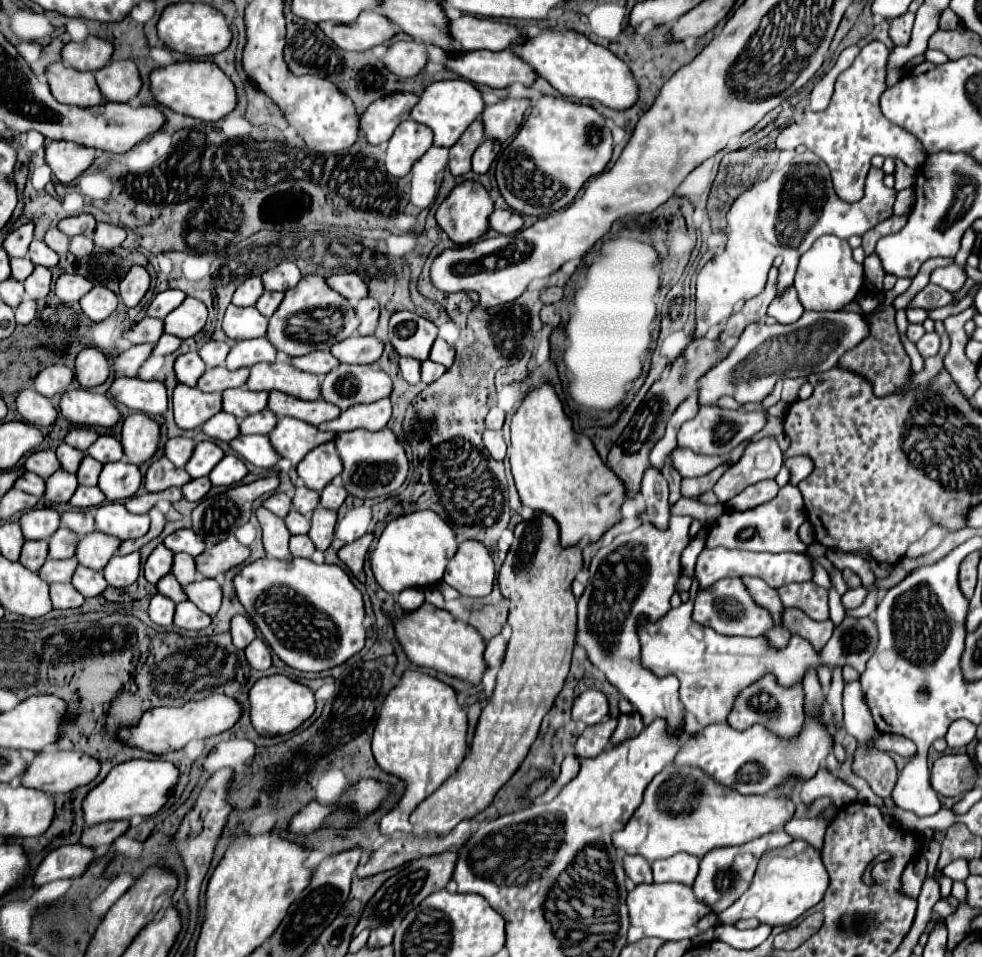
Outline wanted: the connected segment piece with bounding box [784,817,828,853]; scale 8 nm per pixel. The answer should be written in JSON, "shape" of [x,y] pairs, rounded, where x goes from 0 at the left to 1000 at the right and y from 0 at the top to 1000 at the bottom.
{"shape":[[[837,854],[807,856],[807,860],[802,864],[798,864],[798,868],[802,868],[802,873],[807,873],[809,877],[819,877],[821,881],[827,881],[827,885],[837,891],[841,864],[843,864],[843,858]]]}

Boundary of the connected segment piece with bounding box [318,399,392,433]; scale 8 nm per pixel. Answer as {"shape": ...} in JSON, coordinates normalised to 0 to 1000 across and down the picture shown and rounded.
{"shape":[[[387,417],[385,421],[354,425],[352,429],[348,429],[346,436],[342,436],[340,440],[328,442],[324,448],[340,450],[340,452],[350,452],[350,450],[360,450],[360,448],[387,450],[393,446],[397,434],[399,434],[397,417]]]}

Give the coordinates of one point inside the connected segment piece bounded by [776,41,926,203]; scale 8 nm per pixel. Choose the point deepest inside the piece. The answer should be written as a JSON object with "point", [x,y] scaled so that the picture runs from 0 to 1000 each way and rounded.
{"point":[868,136]}

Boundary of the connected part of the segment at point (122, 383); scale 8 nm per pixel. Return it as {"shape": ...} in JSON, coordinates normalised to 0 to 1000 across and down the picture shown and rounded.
{"shape":[[[120,394],[116,396],[112,411],[120,421],[126,421],[128,425],[136,429],[145,429],[149,434],[165,434],[169,432],[169,425],[171,425],[169,404],[163,398]]]}

